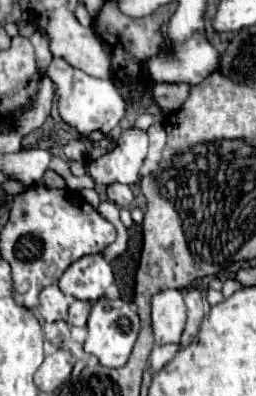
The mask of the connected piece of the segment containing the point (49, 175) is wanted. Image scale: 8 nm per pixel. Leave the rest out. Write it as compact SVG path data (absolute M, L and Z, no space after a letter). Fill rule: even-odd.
M46 170L44 172L44 176L36 182L36 184L40 184L40 186L46 186L46 188L66 188L66 182L64 182L64 178L58 174L58 172L54 172L54 170Z

